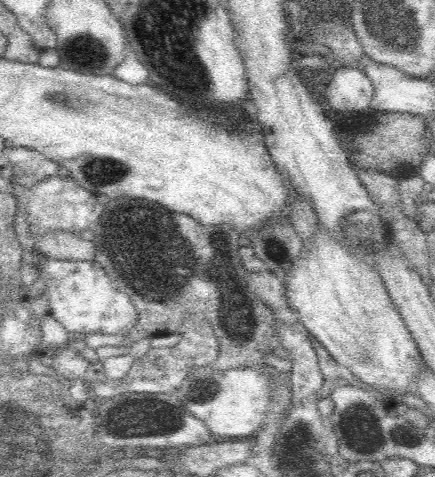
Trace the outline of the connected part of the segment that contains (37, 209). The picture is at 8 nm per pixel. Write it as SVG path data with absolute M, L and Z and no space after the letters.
M50 176L48 180L42 180L40 184L34 184L32 188L24 188L20 184L14 184L10 190L8 190L14 200L16 200L16 206L20 208L20 212L16 214L24 214L24 218L20 220L26 220L28 228L30 228L30 234L38 234L38 236L44 236L48 232L84 232L84 230L90 230L90 226L100 220L100 214L104 214L106 210L106 200L80 188L72 178L66 178L66 176Z

